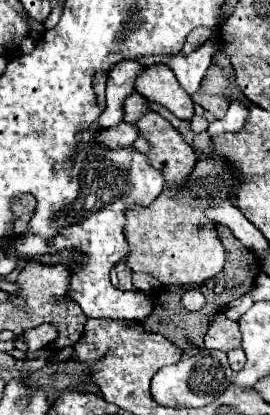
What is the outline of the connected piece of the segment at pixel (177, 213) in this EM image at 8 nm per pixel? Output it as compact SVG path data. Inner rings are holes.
M207 131L198 133L194 143L200 147L206 159L198 159L196 171L182 189L164 189L150 207L134 205L126 209L124 235L130 245L126 269L130 273L150 273L162 285L200 285L218 275L226 259L226 251L218 239L216 227L212 221L208 221L208 217L204 217L204 209L220 199L234 201L234 193L230 189L234 185L234 173L226 161L212 155Z

